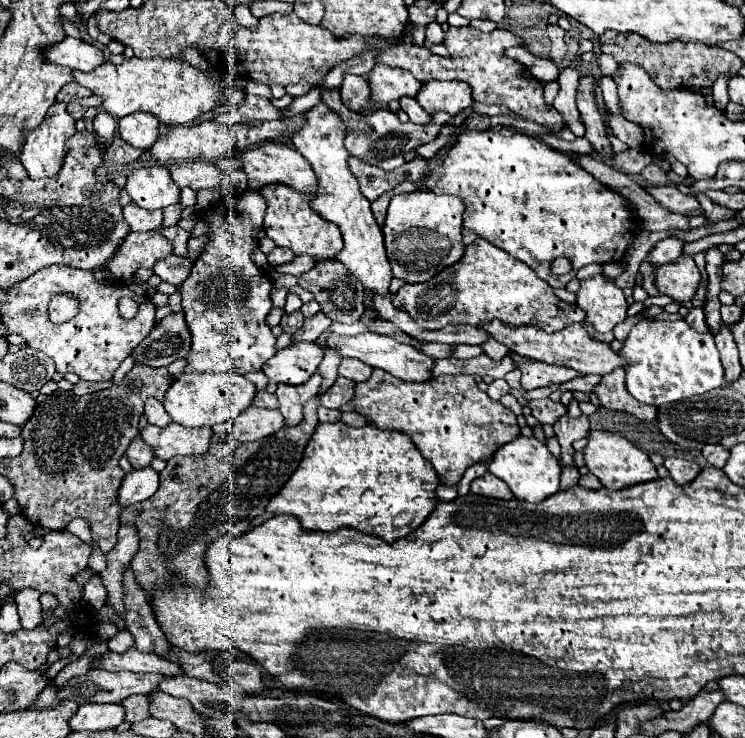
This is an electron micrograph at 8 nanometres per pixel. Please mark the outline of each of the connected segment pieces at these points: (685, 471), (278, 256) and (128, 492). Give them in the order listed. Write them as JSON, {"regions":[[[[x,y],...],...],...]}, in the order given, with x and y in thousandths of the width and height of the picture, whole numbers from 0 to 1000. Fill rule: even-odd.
{"regions":[[[[893,621],[893,634],[898,637],[901,648],[911,656],[911,659],[919,659],[925,656],[936,642],[938,642],[938,629],[933,626],[925,626],[925,623],[917,623],[917,621]]],[[[369,336],[366,341],[361,341],[358,344],[358,355],[361,355],[361,360],[377,360],[377,358],[383,358],[383,355],[391,355],[396,350],[396,344],[388,339],[388,336]]],[[[189,634],[176,637],[168,642],[162,661],[157,667],[157,680],[162,688],[170,688],[176,683],[184,683],[189,678],[197,678],[211,667],[213,661],[213,642],[205,634]]]]}

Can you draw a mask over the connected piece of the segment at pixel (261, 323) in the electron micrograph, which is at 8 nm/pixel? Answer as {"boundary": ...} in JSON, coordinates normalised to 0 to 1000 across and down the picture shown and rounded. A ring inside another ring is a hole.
{"boundary":[[[333,253],[322,263],[310,264],[297,274],[297,278],[286,279],[275,285],[272,295],[283,301],[283,309],[278,314],[281,325],[259,358],[256,374],[240,388],[240,396],[246,401],[246,417],[248,417],[248,436],[254,442],[259,466],[251,480],[251,496],[248,507],[270,507],[270,504],[315,504],[315,507],[332,507],[350,501],[350,496],[372,477],[369,472],[369,455],[364,444],[358,442],[356,431],[361,420],[366,417],[364,409],[364,379],[340,358],[337,344],[345,336],[345,314],[353,309],[353,293],[356,293],[356,271],[348,260],[337,260]]]}

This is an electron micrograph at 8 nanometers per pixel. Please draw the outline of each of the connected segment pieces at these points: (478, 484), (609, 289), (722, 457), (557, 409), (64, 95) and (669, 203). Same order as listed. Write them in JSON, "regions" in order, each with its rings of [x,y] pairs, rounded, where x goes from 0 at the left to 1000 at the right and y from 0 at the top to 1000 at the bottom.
{"regions":[[[[659,640],[648,642],[646,648],[638,648],[632,653],[632,667],[640,672],[654,672],[654,675],[672,675],[672,678],[686,678],[686,667],[681,667],[681,656],[670,650],[667,645],[659,645]]],[[[809,371],[780,379],[774,412],[788,425],[785,436],[793,436],[801,450],[820,450],[831,436],[842,431],[844,417],[836,393]]],[[[949,602],[944,604],[944,621],[960,634],[970,634],[979,621],[979,612],[968,602]]],[[[710,545],[710,553],[723,575],[745,575],[756,561],[761,561],[761,553],[753,545]]],[[[93,111],[93,114],[87,114],[87,117],[82,119],[77,138],[87,138],[87,141],[93,141],[95,136],[117,133],[117,130],[125,130],[125,125],[122,125],[119,119],[111,119],[111,117],[103,114],[103,111]]],[[[863,252],[893,285],[898,287],[909,287],[909,290],[919,290],[925,285],[938,282],[936,268],[914,263],[909,255],[903,252]]]]}

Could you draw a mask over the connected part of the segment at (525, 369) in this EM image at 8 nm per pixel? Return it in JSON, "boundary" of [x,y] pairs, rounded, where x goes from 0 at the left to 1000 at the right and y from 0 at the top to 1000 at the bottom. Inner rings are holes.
{"boundary":[[[686,480],[686,482],[697,493],[697,501],[702,507],[698,520],[706,530],[734,524],[740,520],[758,520],[769,512],[783,509],[780,504],[772,504],[769,499],[756,499],[756,496],[740,496],[740,493],[718,491],[718,488],[705,488],[705,485],[697,485],[694,480]]]}

